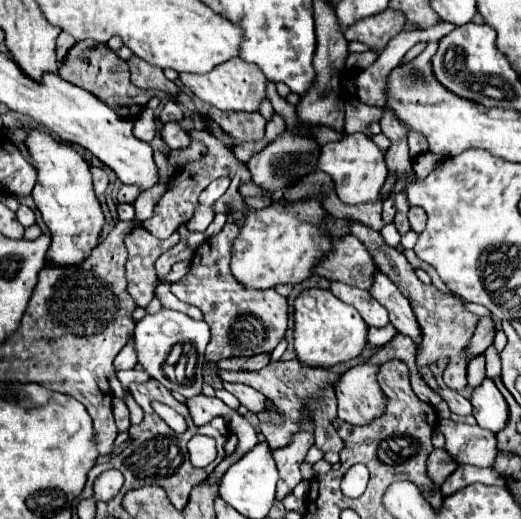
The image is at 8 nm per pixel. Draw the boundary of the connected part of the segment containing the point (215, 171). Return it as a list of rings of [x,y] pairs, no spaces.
[[[191,129],[191,131],[187,131],[187,135],[189,135],[191,141],[203,143],[203,145],[207,147],[207,153],[205,153],[201,159],[197,159],[197,161],[187,161],[187,163],[183,165],[183,169],[175,175],[173,187],[169,187],[167,193],[165,193],[165,195],[159,199],[159,203],[155,205],[155,215],[153,215],[151,219],[143,221],[143,227],[145,227],[147,231],[151,231],[151,233],[153,233],[155,237],[159,237],[159,239],[167,239],[179,225],[187,223],[187,221],[193,217],[195,209],[199,207],[199,195],[201,195],[201,191],[203,191],[213,179],[219,179],[219,177],[229,177],[229,179],[231,179],[231,185],[229,185],[227,193],[225,193],[219,201],[215,201],[215,205],[213,205],[213,211],[215,211],[215,213],[225,213],[225,215],[229,215],[229,213],[235,213],[235,211],[241,211],[241,209],[247,207],[247,205],[245,205],[245,199],[243,199],[241,193],[239,193],[239,185],[251,181],[251,175],[249,175],[249,171],[247,171],[247,165],[241,163],[241,161],[233,155],[233,151],[231,151],[229,147],[225,147],[221,141],[217,141],[217,139],[215,139],[211,133],[207,133],[205,129]]]

